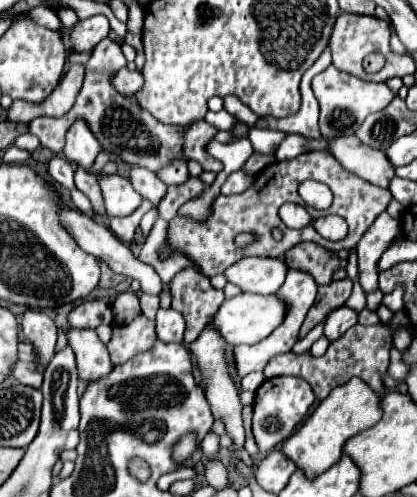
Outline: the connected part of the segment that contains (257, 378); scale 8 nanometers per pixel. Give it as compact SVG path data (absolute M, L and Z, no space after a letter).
M252 372L252 374L248 374L248 376L244 376L244 378L240 380L240 386L242 386L242 390L256 392L258 386L260 386L264 380L266 380L266 378L264 378L262 372Z

